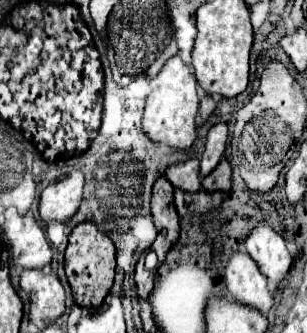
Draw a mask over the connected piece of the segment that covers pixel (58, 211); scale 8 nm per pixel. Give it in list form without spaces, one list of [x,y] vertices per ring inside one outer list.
[[[71,171],[67,177],[49,183],[39,201],[39,213],[45,223],[49,221],[69,221],[79,205],[83,195],[83,175],[81,171]]]

